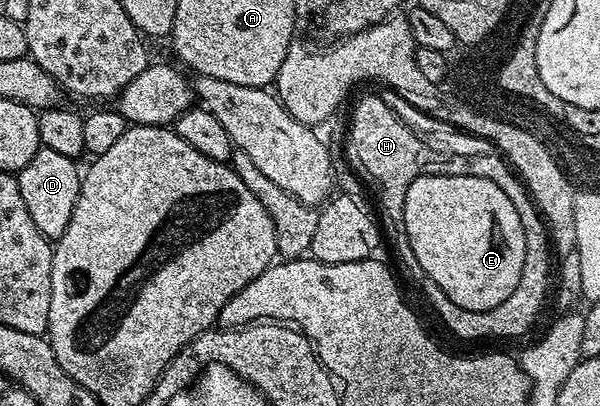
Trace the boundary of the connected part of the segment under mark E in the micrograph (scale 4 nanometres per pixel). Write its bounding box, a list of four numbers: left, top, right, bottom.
[404,175,526,311]

